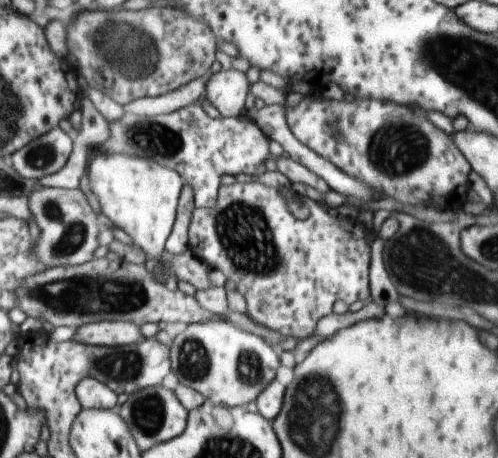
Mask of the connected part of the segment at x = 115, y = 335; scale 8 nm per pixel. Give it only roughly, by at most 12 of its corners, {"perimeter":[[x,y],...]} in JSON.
{"perimeter":[[100,320],[79,326],[71,340],[87,346],[139,344],[141,326]]}

